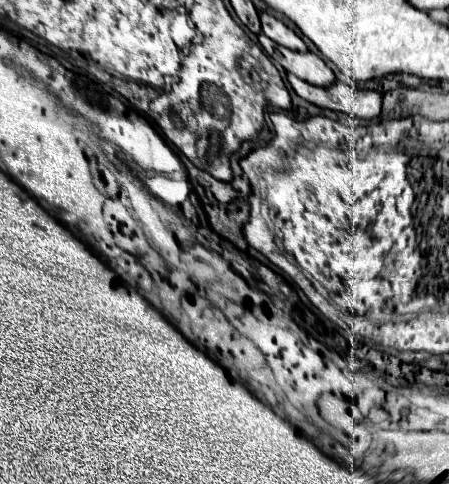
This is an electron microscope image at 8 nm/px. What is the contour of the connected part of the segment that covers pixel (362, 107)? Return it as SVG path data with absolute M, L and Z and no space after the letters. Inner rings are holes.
M287 74L287 78L301 98L321 108L345 112L357 118L375 118L381 114L383 92L379 90L355 90L343 82L333 82L327 88L319 88L305 80L299 80L293 74Z

